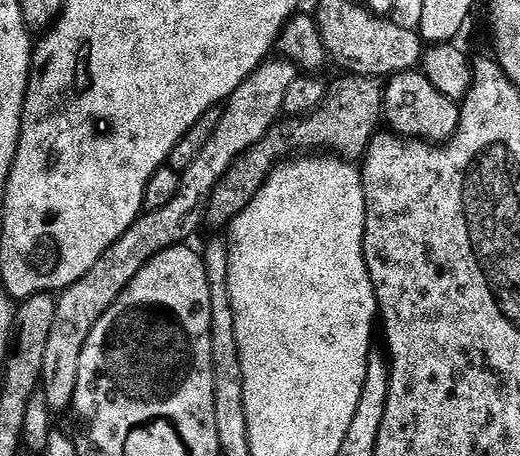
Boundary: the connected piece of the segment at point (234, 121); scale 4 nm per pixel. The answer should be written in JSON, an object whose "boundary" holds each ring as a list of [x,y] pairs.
{"boundary":[[[271,58],[265,64],[261,64],[230,95],[229,100],[225,101],[220,126],[216,126],[216,134],[212,134],[212,138],[208,138],[208,146],[204,146],[204,150],[200,150],[196,162],[192,162],[192,166],[188,166],[188,170],[181,173],[182,185],[180,190],[176,190],[176,198],[172,198],[172,202],[168,202],[168,206],[164,206],[160,210],[143,211],[136,223],[114,245],[108,250],[104,250],[100,262],[96,262],[96,266],[92,266],[92,270],[88,270],[88,274],[84,274],[84,278],[80,278],[80,282],[68,286],[57,297],[56,318],[52,322],[52,334],[48,337],[48,354],[44,354],[44,366],[42,367],[42,384],[51,409],[59,410],[58,408],[64,407],[65,404],[67,407],[68,402],[74,399],[76,369],[80,366],[80,354],[84,342],[88,342],[88,334],[92,334],[92,326],[96,326],[96,322],[100,322],[100,318],[110,309],[112,302],[116,302],[116,298],[120,298],[120,294],[124,294],[124,290],[132,282],[132,278],[136,278],[136,274],[140,274],[140,270],[144,270],[144,266],[148,266],[148,262],[152,262],[152,258],[156,258],[169,248],[185,245],[189,241],[186,239],[196,235],[198,227],[203,227],[206,207],[216,186],[222,181],[224,174],[228,174],[228,170],[233,168],[239,156],[243,156],[252,146],[256,146],[256,142],[260,142],[260,138],[264,138],[268,134],[268,130],[272,130],[272,126],[278,123],[283,115],[284,97],[287,96],[292,82],[296,82],[299,74],[293,64],[289,64],[281,58]]]}

